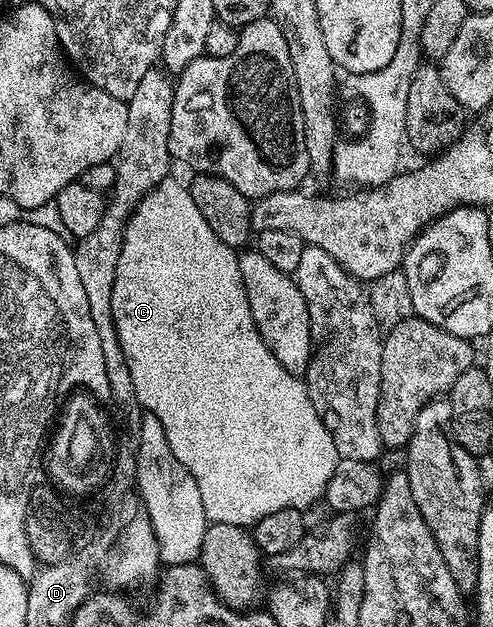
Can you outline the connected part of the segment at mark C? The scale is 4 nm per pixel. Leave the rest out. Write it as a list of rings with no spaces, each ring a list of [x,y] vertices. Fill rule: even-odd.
[[[168,176],[151,189],[140,200],[126,223],[122,253],[118,255],[112,288],[112,318],[122,351],[126,355],[126,363],[130,367],[130,379],[134,379],[134,395],[138,395],[140,408],[145,413],[154,414],[158,423],[162,423],[162,431],[166,433],[170,451],[174,451],[174,459],[178,459],[178,463],[182,463],[182,467],[186,467],[186,471],[194,475],[194,483],[198,483],[198,491],[202,495],[202,507],[206,507],[206,515],[211,524],[230,523],[254,527],[259,521],[266,519],[266,515],[274,515],[274,511],[304,511],[307,510],[307,505],[323,498],[326,483],[330,483],[330,475],[334,475],[334,467],[340,462],[340,452],[334,447],[334,439],[330,431],[326,431],[318,411],[314,411],[314,403],[310,403],[307,384],[299,376],[288,373],[286,367],[282,367],[282,363],[278,363],[278,359],[274,359],[274,355],[266,347],[250,311],[237,250],[222,243],[222,239],[218,239],[214,231],[210,231],[210,223],[202,219],[202,211],[198,211],[198,203],[194,203],[188,185],[175,181],[175,176]]]

